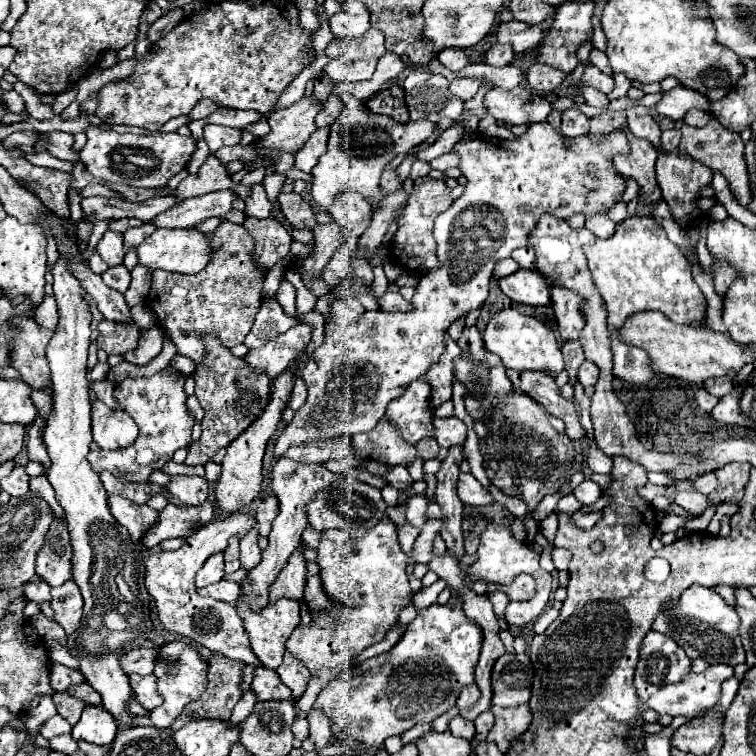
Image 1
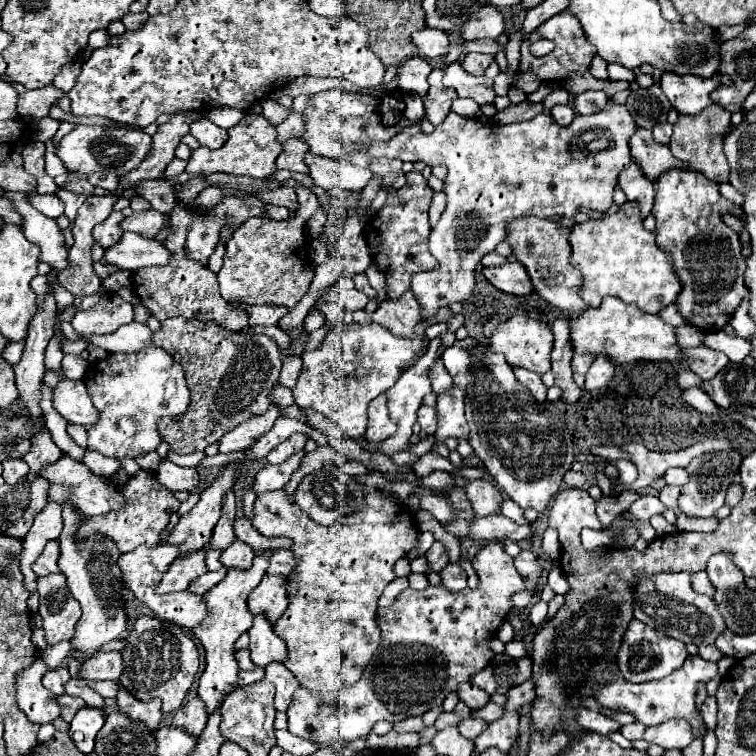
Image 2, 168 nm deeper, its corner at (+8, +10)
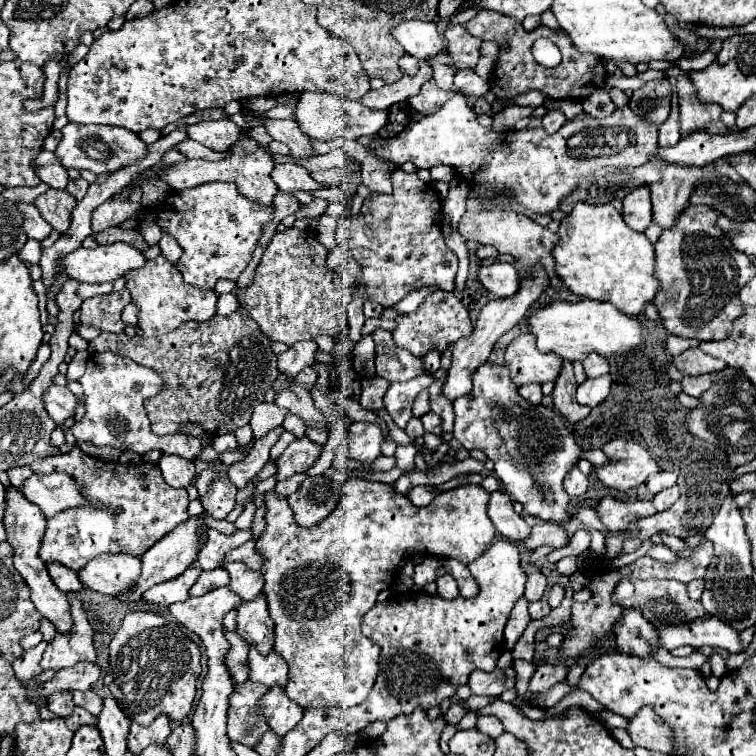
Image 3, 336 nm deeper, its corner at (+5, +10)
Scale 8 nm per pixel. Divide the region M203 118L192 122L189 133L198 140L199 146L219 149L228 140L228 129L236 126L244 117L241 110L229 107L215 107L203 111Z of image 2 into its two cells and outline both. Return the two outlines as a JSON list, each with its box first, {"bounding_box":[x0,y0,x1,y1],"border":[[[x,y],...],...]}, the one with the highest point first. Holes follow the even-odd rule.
[{"bounding_box":[203,107,244,130],"border":[[[229,107],[208,109],[203,111],[203,115],[205,118],[208,118],[208,120],[214,122],[216,126],[220,126],[220,128],[224,128],[225,130],[236,126],[242,117],[244,117],[244,113],[241,112],[241,110]]]},{"bounding_box":[189,117,228,150],"border":[[[205,117],[192,122],[189,126],[189,133],[198,140],[199,146],[212,150],[221,148],[228,140],[228,130],[216,126],[214,122]]]}]

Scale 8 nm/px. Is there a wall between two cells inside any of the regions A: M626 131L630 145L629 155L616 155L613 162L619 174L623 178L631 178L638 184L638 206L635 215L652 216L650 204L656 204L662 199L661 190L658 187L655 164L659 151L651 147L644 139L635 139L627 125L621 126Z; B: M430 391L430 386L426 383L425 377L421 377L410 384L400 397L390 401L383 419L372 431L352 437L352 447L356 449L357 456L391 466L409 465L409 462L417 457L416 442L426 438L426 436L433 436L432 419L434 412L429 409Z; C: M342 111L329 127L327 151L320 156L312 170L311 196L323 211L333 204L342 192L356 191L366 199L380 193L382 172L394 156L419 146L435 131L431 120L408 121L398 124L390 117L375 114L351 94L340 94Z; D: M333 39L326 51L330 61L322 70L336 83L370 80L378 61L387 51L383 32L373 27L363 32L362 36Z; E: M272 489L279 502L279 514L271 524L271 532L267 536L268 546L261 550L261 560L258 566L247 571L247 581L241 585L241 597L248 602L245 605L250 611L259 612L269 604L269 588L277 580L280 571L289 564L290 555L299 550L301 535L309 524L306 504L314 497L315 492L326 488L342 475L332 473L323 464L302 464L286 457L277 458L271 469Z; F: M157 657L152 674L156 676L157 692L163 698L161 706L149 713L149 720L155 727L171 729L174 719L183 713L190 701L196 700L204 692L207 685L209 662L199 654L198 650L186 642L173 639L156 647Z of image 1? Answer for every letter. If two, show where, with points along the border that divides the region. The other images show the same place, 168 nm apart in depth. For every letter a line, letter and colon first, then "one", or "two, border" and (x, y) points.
A: one
B: two, border (383, 419), (387, 419), (401, 437), (414, 445)
C: one
D: one
E: one
F: one

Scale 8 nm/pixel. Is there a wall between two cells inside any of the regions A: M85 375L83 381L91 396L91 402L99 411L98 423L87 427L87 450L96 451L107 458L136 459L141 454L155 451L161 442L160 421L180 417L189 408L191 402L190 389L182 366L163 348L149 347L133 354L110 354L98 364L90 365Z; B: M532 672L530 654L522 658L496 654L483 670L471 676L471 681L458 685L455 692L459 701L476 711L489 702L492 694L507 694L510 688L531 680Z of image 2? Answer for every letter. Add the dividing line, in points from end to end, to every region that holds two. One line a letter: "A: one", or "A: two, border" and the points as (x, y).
A: one
B: two, border (470, 681), (480, 688), (490, 695)

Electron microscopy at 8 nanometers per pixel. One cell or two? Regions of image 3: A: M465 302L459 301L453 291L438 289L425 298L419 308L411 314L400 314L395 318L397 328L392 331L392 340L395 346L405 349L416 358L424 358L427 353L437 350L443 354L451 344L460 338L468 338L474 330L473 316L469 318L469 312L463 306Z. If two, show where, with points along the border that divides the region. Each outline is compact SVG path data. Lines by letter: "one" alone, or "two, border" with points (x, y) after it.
A: one

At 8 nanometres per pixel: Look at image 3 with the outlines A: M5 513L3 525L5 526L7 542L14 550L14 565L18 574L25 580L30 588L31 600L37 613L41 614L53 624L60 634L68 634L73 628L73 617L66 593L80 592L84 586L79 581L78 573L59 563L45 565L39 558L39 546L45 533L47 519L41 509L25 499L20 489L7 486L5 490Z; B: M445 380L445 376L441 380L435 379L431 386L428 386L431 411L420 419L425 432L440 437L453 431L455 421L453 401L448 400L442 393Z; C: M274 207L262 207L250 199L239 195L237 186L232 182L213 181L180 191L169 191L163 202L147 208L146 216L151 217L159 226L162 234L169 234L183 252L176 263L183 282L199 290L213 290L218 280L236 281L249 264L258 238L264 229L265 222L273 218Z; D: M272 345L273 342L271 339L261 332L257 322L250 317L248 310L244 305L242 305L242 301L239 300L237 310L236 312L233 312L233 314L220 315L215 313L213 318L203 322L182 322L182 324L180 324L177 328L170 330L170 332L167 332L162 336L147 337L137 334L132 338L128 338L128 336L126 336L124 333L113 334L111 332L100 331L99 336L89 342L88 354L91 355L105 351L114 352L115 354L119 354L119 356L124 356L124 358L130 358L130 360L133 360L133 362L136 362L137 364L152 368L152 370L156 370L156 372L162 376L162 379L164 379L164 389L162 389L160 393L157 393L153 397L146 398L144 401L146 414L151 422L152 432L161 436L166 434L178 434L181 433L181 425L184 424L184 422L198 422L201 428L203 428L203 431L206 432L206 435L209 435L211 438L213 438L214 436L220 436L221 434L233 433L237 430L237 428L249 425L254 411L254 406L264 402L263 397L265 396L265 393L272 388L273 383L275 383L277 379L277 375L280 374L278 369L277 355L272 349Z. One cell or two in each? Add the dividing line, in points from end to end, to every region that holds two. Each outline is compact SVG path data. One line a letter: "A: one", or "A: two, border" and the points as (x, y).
A: two, border (46, 565), (50, 579), (65, 593)
B: two, border (431, 411), (434, 411), (441, 419), (443, 433)
C: one
D: one

